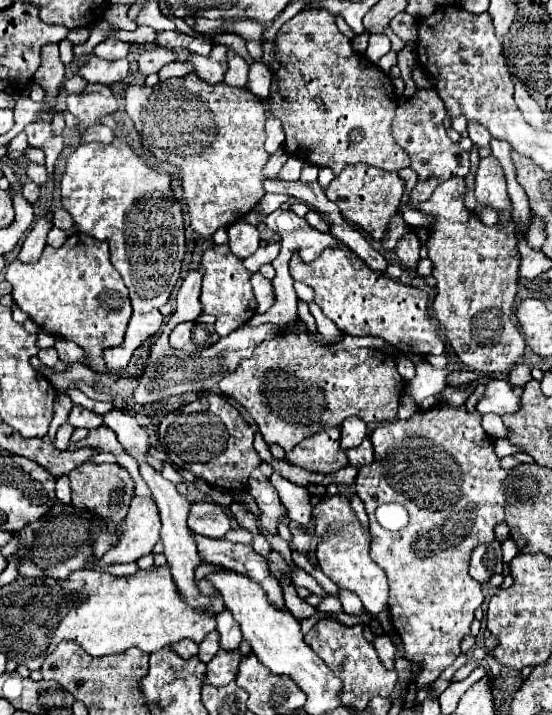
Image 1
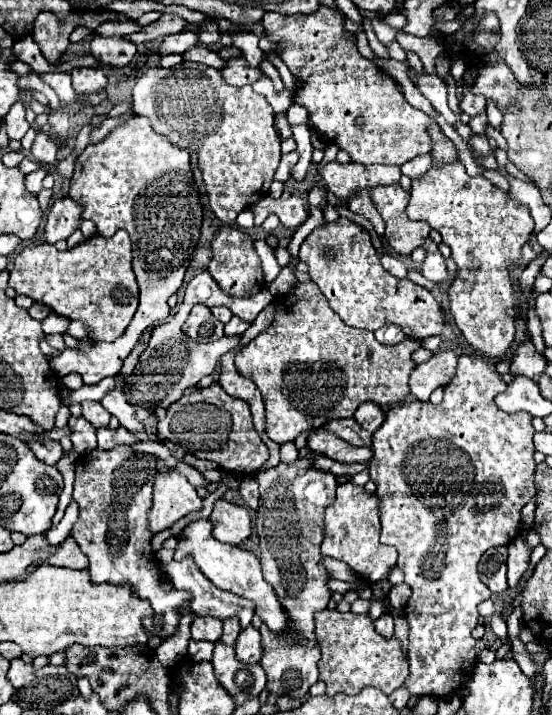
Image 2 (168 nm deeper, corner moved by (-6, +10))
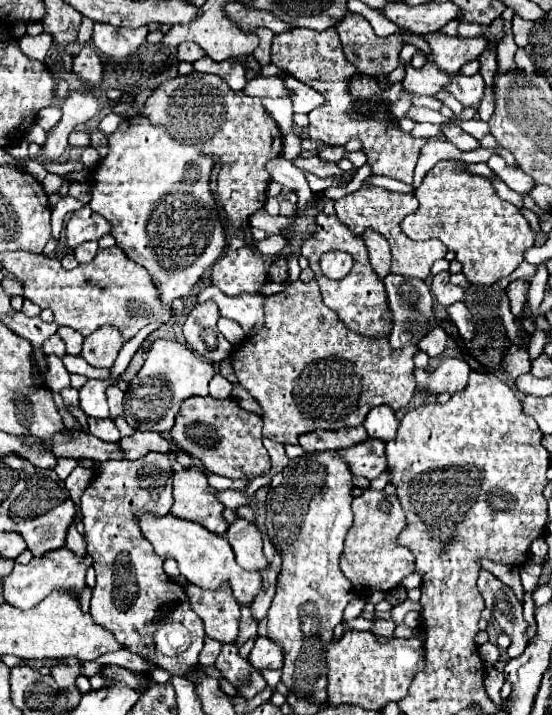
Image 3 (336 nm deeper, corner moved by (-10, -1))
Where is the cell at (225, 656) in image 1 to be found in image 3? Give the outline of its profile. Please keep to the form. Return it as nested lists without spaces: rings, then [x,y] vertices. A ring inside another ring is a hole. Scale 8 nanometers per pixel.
[[[260,637],[256,639],[248,661],[256,669],[282,669],[282,647],[268,637]]]

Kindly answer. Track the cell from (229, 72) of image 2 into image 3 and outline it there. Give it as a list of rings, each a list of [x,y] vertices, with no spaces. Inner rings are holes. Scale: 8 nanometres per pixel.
[[[262,75],[248,81],[244,93],[250,97],[274,97],[274,99],[292,95],[292,91],[284,85],[282,77],[262,77]]]

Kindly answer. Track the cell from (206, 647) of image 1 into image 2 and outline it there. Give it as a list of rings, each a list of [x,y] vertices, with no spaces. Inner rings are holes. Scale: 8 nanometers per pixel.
[[[236,618],[224,620],[224,632],[222,632],[222,636],[220,636],[220,642],[222,642],[222,644],[234,644],[238,632],[240,632],[240,624],[238,624]]]

